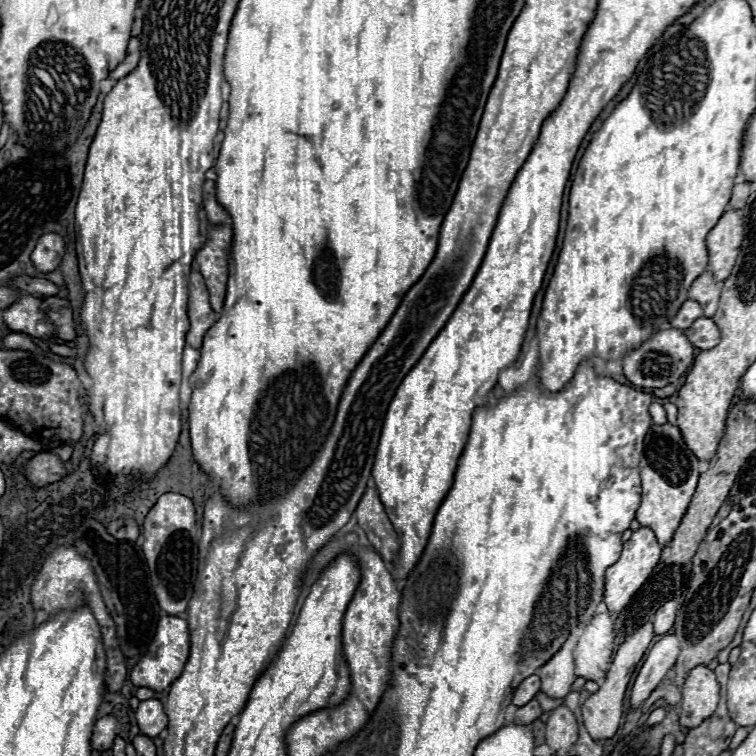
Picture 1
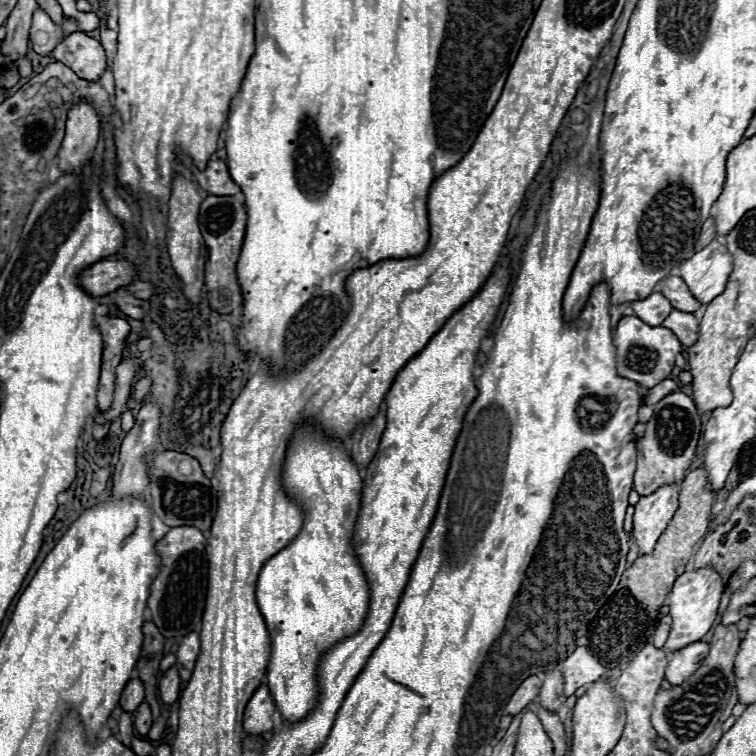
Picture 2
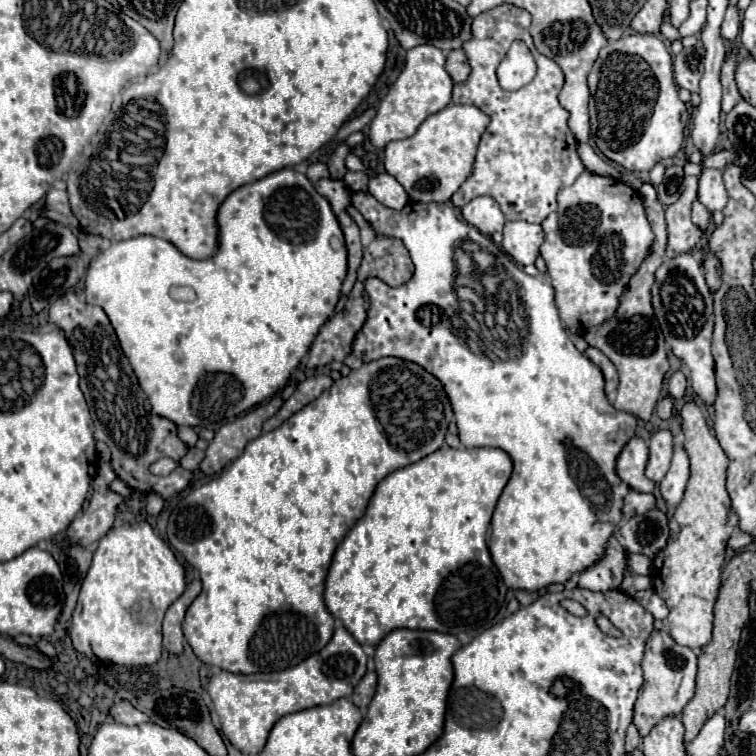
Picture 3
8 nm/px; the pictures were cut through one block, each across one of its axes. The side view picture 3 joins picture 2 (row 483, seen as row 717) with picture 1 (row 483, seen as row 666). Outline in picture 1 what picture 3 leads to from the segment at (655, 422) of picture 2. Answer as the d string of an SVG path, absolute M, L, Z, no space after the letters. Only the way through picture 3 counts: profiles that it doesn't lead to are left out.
M652 424L646 436L644 454L640 460L640 476L642 476L642 504L636 510L636 520L642 526L654 530L660 546L666 546L674 530L678 528L698 484L700 476L700 460L686 446L682 432L676 424Z

